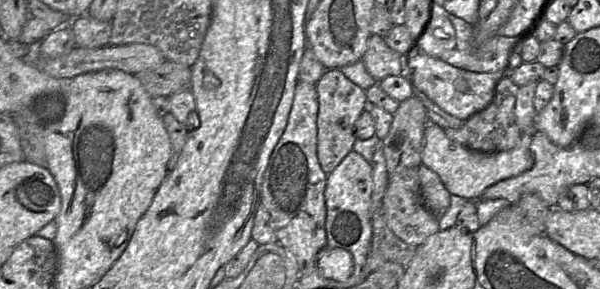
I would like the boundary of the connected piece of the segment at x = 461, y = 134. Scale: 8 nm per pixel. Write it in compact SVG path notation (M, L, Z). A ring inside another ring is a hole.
M508 72L497 83L491 103L483 110L466 119L460 128L444 129L446 135L469 150L482 153L496 153L515 148L519 145L522 137L522 131L517 124L514 113L519 88L512 81Z

